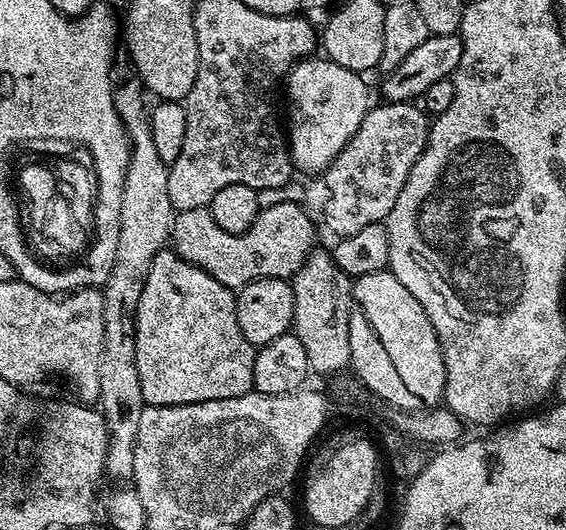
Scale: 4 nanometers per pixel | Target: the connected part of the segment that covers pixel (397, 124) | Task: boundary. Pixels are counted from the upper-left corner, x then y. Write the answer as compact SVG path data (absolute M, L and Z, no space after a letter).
M410 101L380 104L376 109L375 106L368 108L365 119L361 119L361 127L357 127L325 174L330 198L325 206L323 225L331 228L336 238L353 235L361 231L361 227L386 222L389 211L393 211L393 203L397 203L397 195L401 195L401 187L405 187L405 179L409 179L409 171L413 171L413 163L417 163L421 151L427 146L429 117L418 104Z

